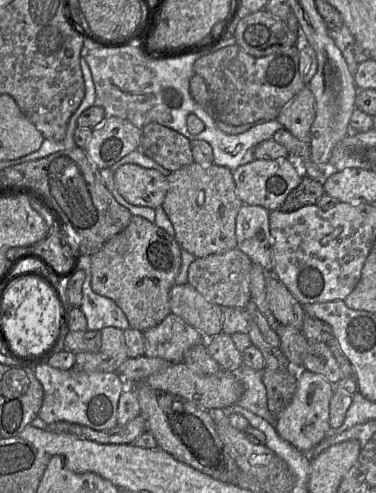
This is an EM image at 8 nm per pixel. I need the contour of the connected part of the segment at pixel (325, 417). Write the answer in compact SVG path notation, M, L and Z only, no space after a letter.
M306 369L299 370L299 383L294 397L286 408L277 416L277 432L294 447L308 452L321 442L330 431L330 401L334 385L324 376Z

